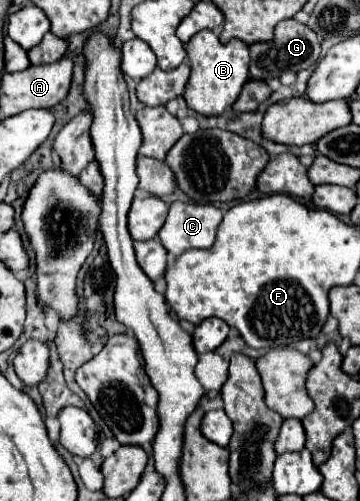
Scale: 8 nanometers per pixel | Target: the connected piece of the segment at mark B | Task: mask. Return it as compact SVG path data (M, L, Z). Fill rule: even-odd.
M201 32L199 36L195 36L195 40L191 40L191 44L187 44L187 54L191 58L191 76L183 92L187 106L205 116L221 116L235 104L243 90L243 84L249 80L249 46L237 38L229 40L227 44L221 44L215 32Z

